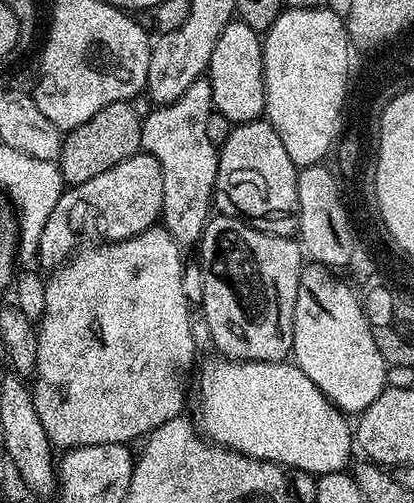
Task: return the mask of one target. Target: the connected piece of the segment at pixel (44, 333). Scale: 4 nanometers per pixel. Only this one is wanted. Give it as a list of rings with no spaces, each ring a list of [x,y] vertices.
[[[154,226],[126,240],[97,242],[92,246],[82,247],[46,279],[47,304],[43,310],[43,318],[36,325],[37,371],[31,380],[31,391],[39,422],[43,422],[43,430],[47,430],[47,438],[54,449],[68,450],[96,444],[129,444],[133,440],[140,441],[159,426],[163,426],[163,422],[186,411],[185,384],[181,379],[192,366],[193,355],[198,355],[199,349],[191,336],[191,309],[189,310],[189,296],[185,293],[185,268],[181,265],[181,253],[182,246],[168,230],[164,226]]]

